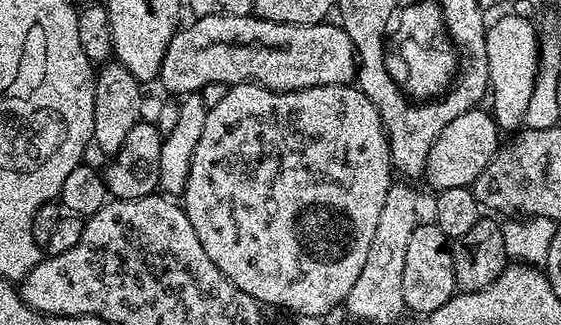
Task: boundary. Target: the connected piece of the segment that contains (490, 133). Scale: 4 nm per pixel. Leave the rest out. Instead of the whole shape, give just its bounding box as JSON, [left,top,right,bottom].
[423,106,501,192]

